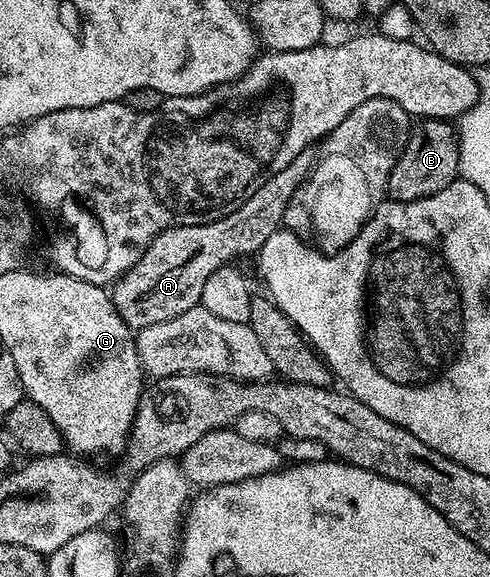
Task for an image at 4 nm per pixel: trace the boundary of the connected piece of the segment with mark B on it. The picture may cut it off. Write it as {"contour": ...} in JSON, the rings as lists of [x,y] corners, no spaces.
{"contour":[[[424,119],[406,136],[400,157],[388,177],[386,195],[396,203],[411,203],[424,197],[441,195],[445,187],[455,186],[459,175],[455,128],[445,119]]]}

